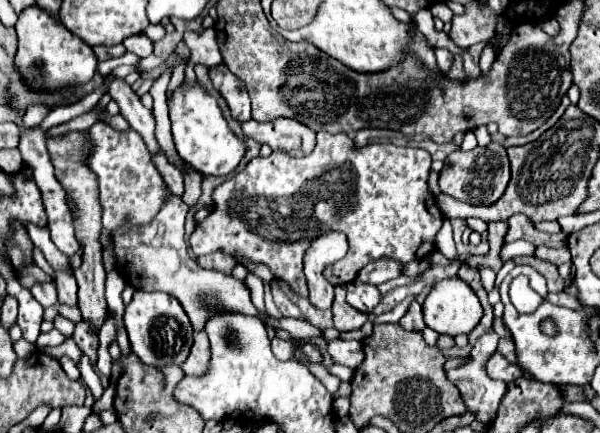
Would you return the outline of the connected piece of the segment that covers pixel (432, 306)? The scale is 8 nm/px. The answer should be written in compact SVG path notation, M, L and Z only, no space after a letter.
M458 276L454 278L444 278L440 282L436 282L426 298L426 302L422 304L424 310L424 322L428 328L436 330L438 334L448 334L448 336L456 336L456 334L468 334L474 330L474 326L480 322L482 318L482 306L478 296L474 294L474 290L460 280Z

